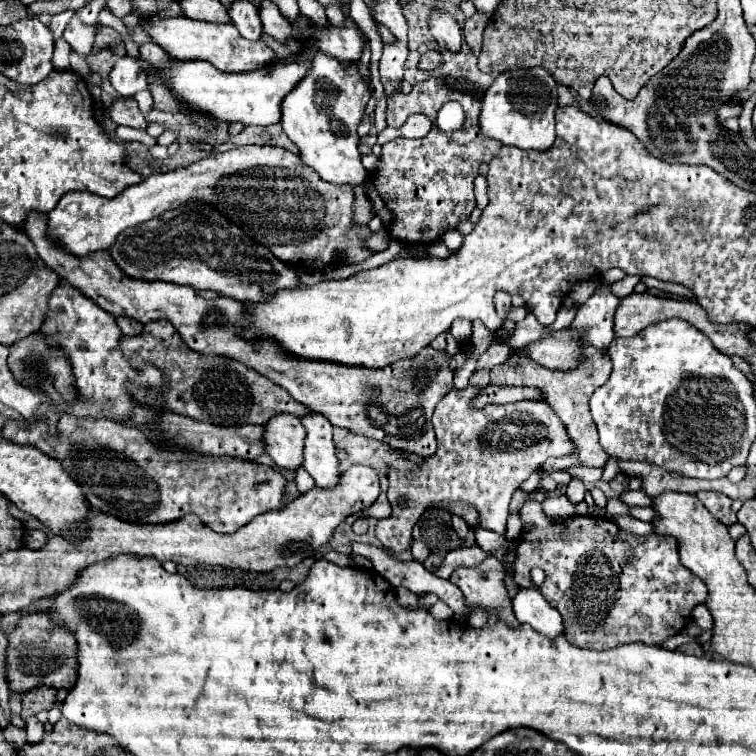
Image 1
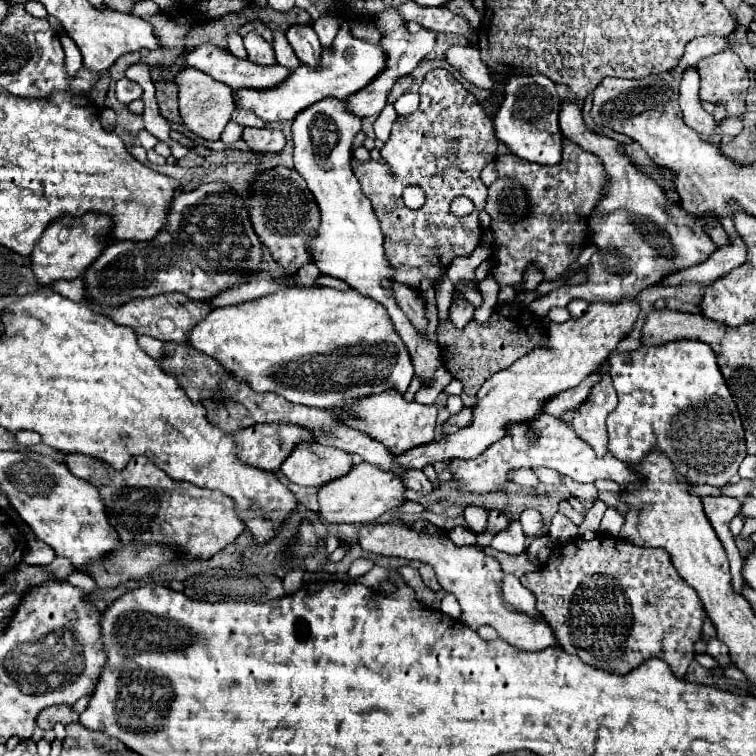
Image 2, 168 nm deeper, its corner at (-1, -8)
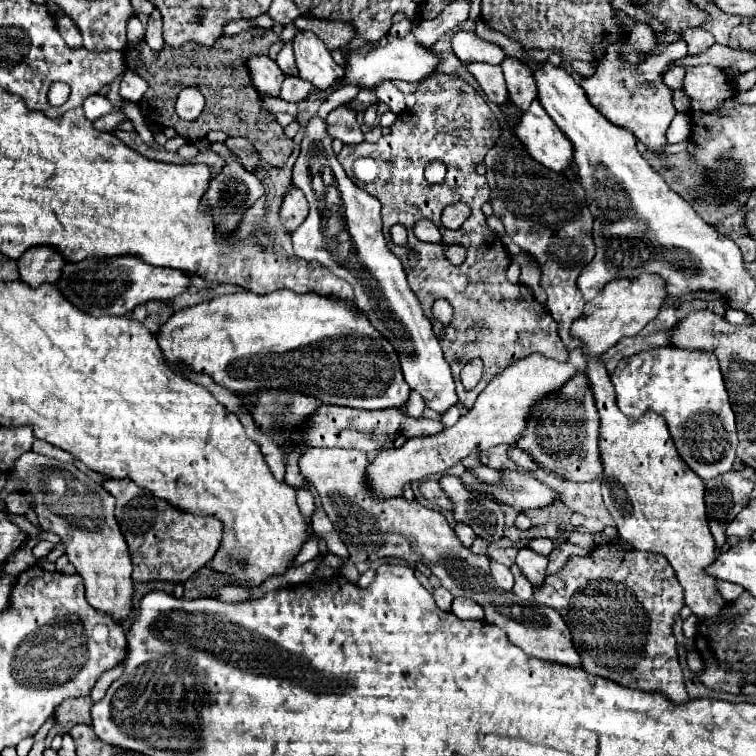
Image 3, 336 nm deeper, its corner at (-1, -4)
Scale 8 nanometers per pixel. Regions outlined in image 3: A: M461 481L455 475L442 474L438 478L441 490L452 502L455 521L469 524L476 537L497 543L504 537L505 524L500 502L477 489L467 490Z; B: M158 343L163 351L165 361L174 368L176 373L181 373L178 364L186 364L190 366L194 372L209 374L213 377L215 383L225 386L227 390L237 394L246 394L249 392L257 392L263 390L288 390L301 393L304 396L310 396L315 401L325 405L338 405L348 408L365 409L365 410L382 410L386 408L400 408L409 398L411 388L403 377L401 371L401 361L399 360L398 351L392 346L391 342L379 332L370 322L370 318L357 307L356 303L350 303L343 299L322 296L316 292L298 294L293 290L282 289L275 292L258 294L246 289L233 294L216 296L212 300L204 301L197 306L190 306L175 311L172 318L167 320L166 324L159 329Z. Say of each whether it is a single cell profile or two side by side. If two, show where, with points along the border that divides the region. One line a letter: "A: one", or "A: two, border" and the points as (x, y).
A: one
B: one

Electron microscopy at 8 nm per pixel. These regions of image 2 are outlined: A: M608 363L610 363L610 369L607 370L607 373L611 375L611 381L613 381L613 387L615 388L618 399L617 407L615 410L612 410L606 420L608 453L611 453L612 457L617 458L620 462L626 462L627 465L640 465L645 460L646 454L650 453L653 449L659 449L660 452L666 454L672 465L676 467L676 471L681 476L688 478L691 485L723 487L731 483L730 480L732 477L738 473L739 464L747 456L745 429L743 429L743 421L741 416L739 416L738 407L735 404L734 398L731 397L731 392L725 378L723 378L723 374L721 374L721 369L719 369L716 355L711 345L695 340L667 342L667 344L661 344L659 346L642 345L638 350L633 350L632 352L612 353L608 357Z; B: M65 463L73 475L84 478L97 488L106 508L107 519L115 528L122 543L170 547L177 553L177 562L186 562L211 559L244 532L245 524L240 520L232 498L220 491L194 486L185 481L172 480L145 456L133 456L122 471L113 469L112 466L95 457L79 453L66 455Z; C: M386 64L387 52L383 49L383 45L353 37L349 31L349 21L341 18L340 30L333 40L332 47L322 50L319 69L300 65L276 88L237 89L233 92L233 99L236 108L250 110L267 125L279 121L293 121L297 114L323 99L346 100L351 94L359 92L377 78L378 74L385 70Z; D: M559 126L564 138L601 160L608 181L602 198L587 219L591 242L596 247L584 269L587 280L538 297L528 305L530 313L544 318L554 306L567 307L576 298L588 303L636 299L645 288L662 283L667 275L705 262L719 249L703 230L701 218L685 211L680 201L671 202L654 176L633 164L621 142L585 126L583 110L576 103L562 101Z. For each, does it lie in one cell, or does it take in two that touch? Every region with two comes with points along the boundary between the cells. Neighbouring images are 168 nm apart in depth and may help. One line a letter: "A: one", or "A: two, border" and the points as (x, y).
A: one
B: one
C: one
D: one

